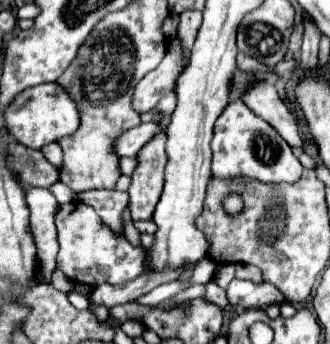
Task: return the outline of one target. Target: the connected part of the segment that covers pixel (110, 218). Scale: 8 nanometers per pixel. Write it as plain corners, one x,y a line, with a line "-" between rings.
88,190
80,192
78,200
90,204
108,228
122,232
122,210
128,204
128,192
120,190

